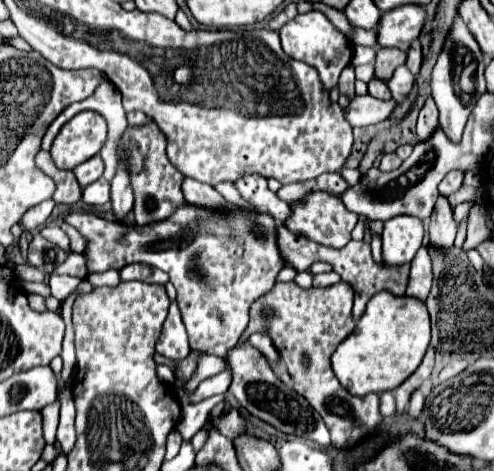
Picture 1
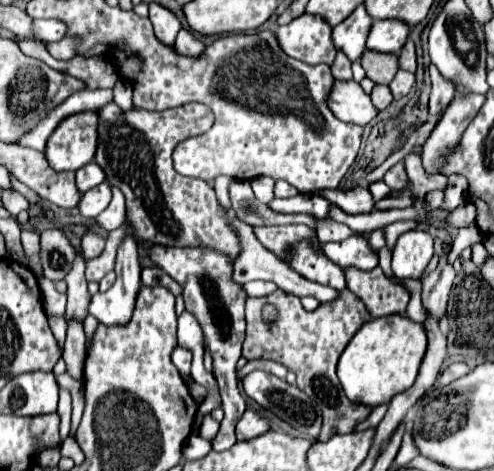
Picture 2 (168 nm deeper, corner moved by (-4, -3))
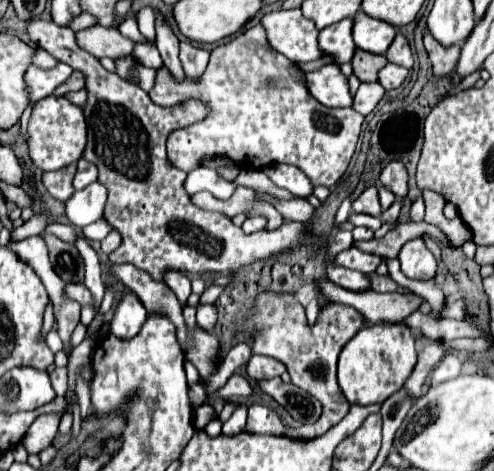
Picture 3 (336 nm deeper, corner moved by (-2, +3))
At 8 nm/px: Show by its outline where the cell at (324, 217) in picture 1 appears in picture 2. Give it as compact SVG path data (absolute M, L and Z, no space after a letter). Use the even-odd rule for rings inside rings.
M360 236L346 238L342 242L328 242L322 246L324 254L336 262L342 268L360 268L360 270L372 270L378 266L378 258L370 252L368 244Z

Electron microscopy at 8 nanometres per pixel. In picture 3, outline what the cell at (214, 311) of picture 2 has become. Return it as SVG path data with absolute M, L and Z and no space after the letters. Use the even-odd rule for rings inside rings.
M238 404L236 410L232 412L230 420L224 422L222 426L222 434L224 436L234 436L234 434L240 434L246 426L246 404Z

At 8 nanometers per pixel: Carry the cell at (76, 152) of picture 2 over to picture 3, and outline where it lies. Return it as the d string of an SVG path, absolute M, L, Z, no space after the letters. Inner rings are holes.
M66 96L42 98L36 104L34 114L28 122L28 134L30 134L28 152L30 152L30 158L36 168L40 168L42 172L66 168L66 166L74 164L76 160L80 160L82 152L86 148L84 112L82 112L82 108L78 108L76 104L66 100Z

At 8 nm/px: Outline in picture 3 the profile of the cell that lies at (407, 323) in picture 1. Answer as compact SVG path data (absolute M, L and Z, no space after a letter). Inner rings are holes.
M384 322L362 328L340 352L338 384L350 404L382 404L398 392L416 366L414 334L402 322Z

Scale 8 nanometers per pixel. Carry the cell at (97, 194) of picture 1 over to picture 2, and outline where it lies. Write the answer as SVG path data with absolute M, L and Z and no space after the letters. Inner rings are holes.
M102 182L100 186L96 186L96 188L82 194L78 210L84 218L96 218L102 210L106 210L110 200L112 200L110 186L108 186L108 182Z

